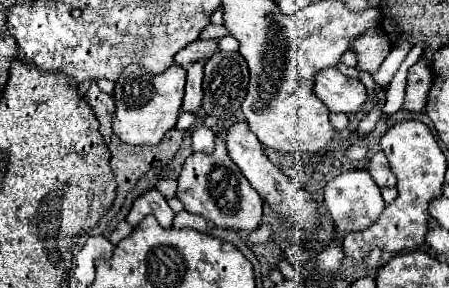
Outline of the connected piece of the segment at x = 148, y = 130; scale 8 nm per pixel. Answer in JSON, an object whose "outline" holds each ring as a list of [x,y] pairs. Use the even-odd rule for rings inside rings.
{"outline":[[[138,65],[126,67],[114,87],[114,133],[126,143],[156,145],[164,137],[164,133],[176,125],[184,99],[184,83],[186,71],[178,65],[168,67],[162,75],[152,75]]]}

